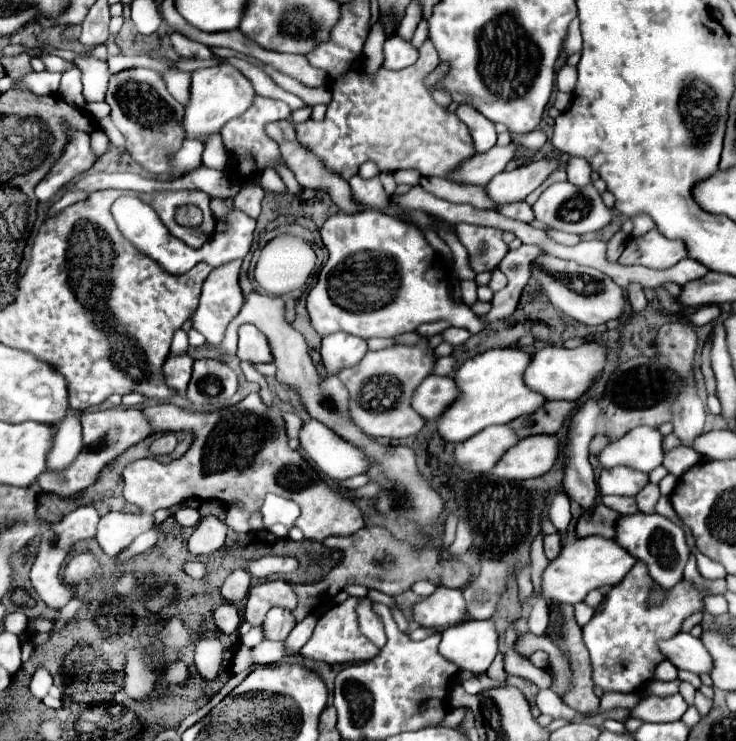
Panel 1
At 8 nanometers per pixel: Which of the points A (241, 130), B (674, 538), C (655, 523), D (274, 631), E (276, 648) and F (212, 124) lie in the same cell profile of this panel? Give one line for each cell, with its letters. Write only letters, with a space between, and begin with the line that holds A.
A
B C
D
E
F

